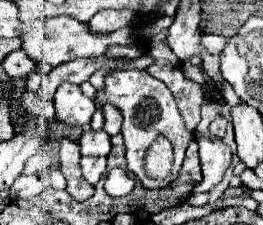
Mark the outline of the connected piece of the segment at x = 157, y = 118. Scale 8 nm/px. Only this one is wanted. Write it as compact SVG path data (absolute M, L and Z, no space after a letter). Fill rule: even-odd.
M116 71L116 73L110 73L106 77L104 89L100 89L96 93L96 103L100 107L104 103L110 103L122 113L122 117L124 117L122 135L124 135L124 143L126 143L128 171L132 175L136 175L136 179L142 183L142 187L160 189L160 187L168 187L168 183L174 183L176 175L180 173L182 161L184 161L184 151L186 151L186 147L188 147L188 143L194 135L184 129L184 121L178 113L178 107L176 107L176 101L172 97L170 89L162 81L158 81L156 77L148 75L146 71ZM160 133L164 133L174 145L174 169L172 169L172 175L166 181L152 181L144 175L144 169L142 169L144 163L142 161L144 161L146 149L156 139L156 135L160 135Z

